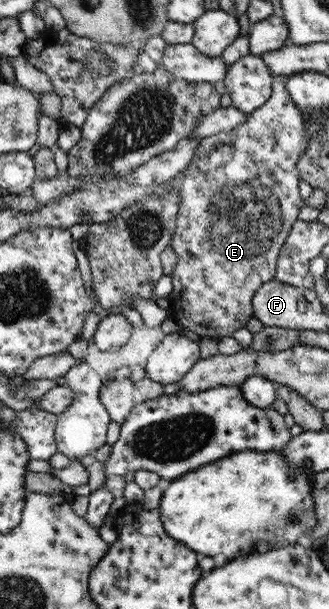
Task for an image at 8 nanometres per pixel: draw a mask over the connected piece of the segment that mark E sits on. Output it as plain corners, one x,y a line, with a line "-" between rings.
275,76
270,100
267,100
267,103
263,104
263,107
252,112
241,125
235,127
233,131
229,131
227,146
229,146
229,150
231,150
231,156
229,156
229,160
227,160
227,166
225,166
225,160
219,160
221,150
223,150
223,146
225,146
225,134
223,134
223,132
218,132
214,135
203,137
201,141
199,141
199,145
197,145
197,148
194,151
191,163
184,173
181,174
183,176
183,181
181,181
181,186
179,188
177,226
171,244
177,256
176,265
171,275
173,289
167,298
170,303
168,318
173,318
181,329
187,328
187,330
191,330
191,332
198,334
201,339
220,340
225,336
232,337
236,330
243,328
248,320
254,316
252,307
253,298
262,284
276,280
276,264
280,248
287,236
289,236
289,232
291,232
291,228
293,228
295,221
299,219
301,206
305,203
299,193
298,183
300,172
298,171
297,166
298,161
302,158
303,154
306,152
306,148
309,146
309,131
307,131
307,127
305,127
305,123
303,123
303,113
299,108
295,107
292,99
288,96
288,91
285,87
286,79
287,78
283,76

